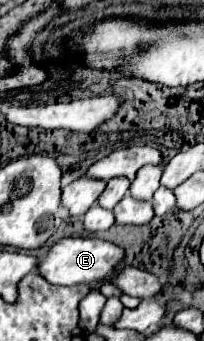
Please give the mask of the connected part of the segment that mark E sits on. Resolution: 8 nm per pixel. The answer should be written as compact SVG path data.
M64 237L56 241L48 255L38 261L38 273L50 281L52 285L78 285L78 283L94 283L100 279L108 279L114 273L116 263L124 257L124 251L110 241L102 239L82 239L82 237Z

